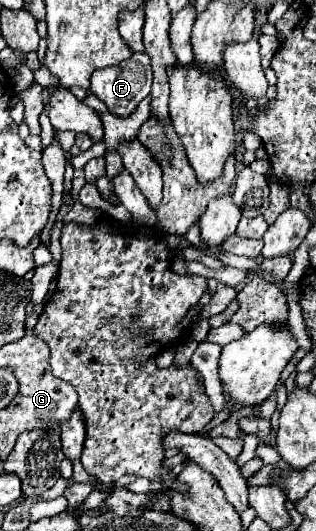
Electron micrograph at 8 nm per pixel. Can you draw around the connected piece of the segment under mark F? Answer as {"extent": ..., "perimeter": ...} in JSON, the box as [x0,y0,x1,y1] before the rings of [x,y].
{"extent":[90,53,152,117],"perimeter":[[[134,53],[126,63],[100,69],[90,79],[92,93],[106,103],[110,113],[120,117],[132,115],[138,103],[148,97],[150,87],[152,69],[146,53]]]}

